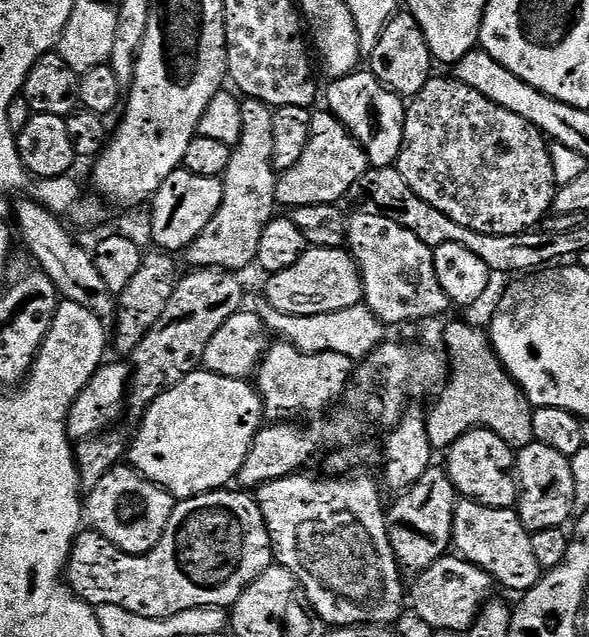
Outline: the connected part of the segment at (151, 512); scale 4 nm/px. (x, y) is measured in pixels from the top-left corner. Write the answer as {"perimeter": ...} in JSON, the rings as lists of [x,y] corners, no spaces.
{"perimeter":[[[117,467],[99,478],[95,485],[96,497],[100,500],[98,532],[103,537],[110,538],[119,549],[128,553],[148,553],[164,538],[178,504],[177,498],[164,486],[141,477],[131,467]]]}

